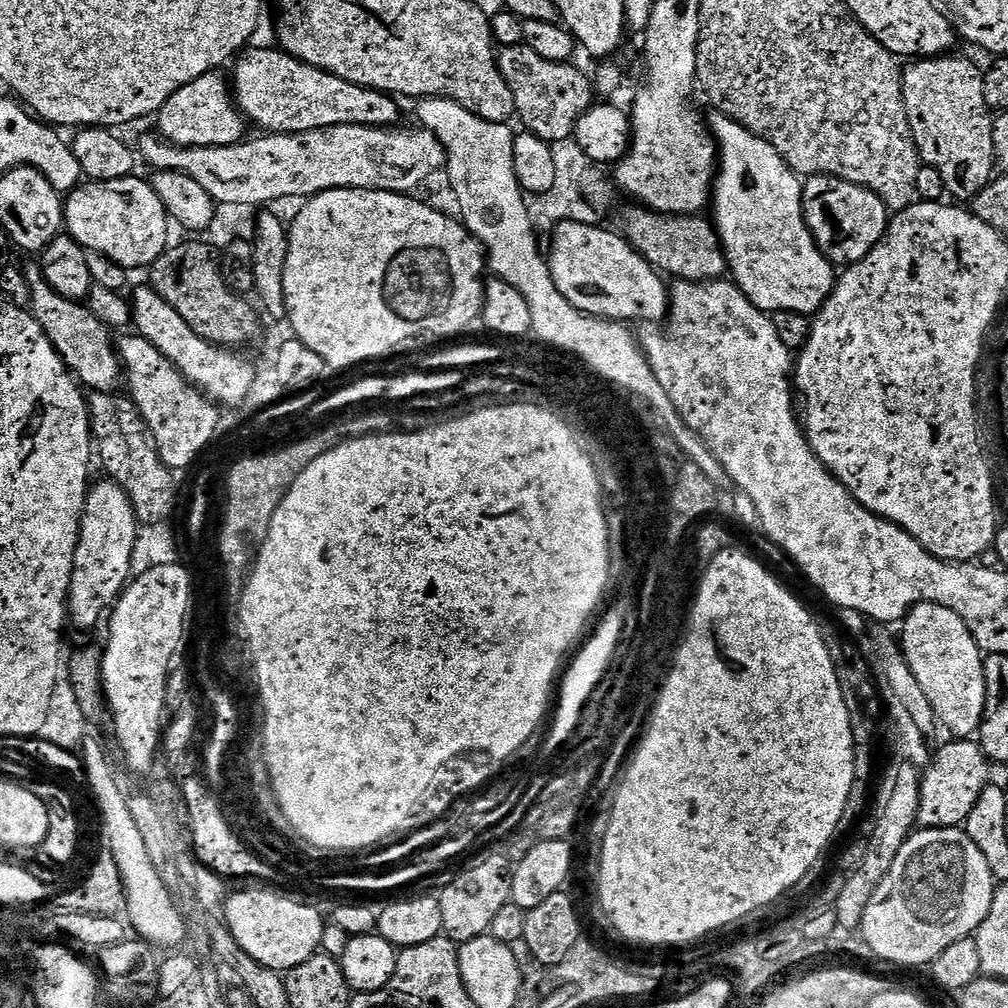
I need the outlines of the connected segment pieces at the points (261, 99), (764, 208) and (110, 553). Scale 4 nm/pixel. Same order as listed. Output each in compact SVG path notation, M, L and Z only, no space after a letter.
M249 47L235 64L236 73L231 73L230 83L236 107L244 113L245 121L252 123L253 120L265 133L309 132L330 126L391 129L401 123L397 97L346 82L294 58L279 47Z
M716 114L710 120L710 131L718 149L710 216L724 247L731 279L740 287L744 297L764 312L773 314L778 311L796 311L811 317L830 298L838 276L832 261L821 254L820 247L808 228L804 217L804 184L801 177L780 157L771 142L754 135L750 129L743 128L737 120Z
M109 478L102 480L101 484L93 483L88 489L88 501L80 523L80 541L74 554L74 570L66 601L66 616L71 627L73 624L84 632L90 631L100 619L103 621L109 615L133 575L132 555L138 521L122 486Z

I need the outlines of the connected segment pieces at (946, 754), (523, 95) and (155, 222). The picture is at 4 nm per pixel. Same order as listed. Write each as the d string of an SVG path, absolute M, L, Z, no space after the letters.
M968 738L950 740L937 754L935 751L921 780L917 823L926 828L961 827L991 781L990 767L983 748L977 741Z
M523 42L501 47L498 59L502 78L506 78L510 94L514 94L516 116L524 123L523 127L553 146L560 146L563 140L571 141L577 122L594 104L593 77L575 68L572 62L546 62L546 58L534 54Z
M133 174L121 180L105 180L103 182L88 182L75 188L63 205L67 235L77 241L85 250L104 255L127 270L133 268L151 269L152 263L170 247L168 240L168 224L170 217L158 194L154 194L151 183L147 179L139 180L139 175Z

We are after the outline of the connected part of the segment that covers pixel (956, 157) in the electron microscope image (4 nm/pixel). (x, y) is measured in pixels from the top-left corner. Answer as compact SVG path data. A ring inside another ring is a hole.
M945 54L943 56L930 56L927 58L917 59L915 62L903 69L904 74L904 105L906 106L906 114L908 115L908 125L912 131L914 142L920 151L921 161L925 165L928 164L934 171L940 175L940 180L944 183L944 188L953 196L951 199L956 202L972 202L975 201L976 196L985 188L987 184L992 183L994 173L997 171L996 159L994 158L994 126L992 125L994 119L994 112L988 108L986 102L986 90L984 89L984 76L982 75L982 68L979 68L972 60L967 60L964 56L956 56L957 54Z

